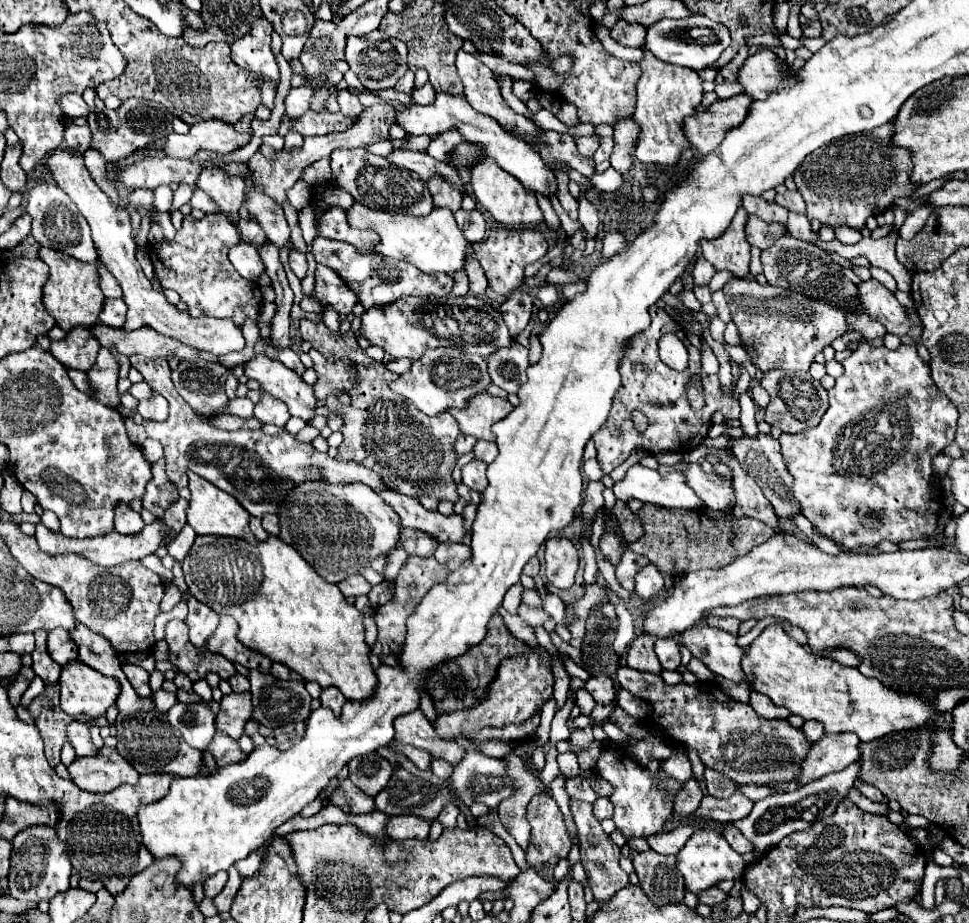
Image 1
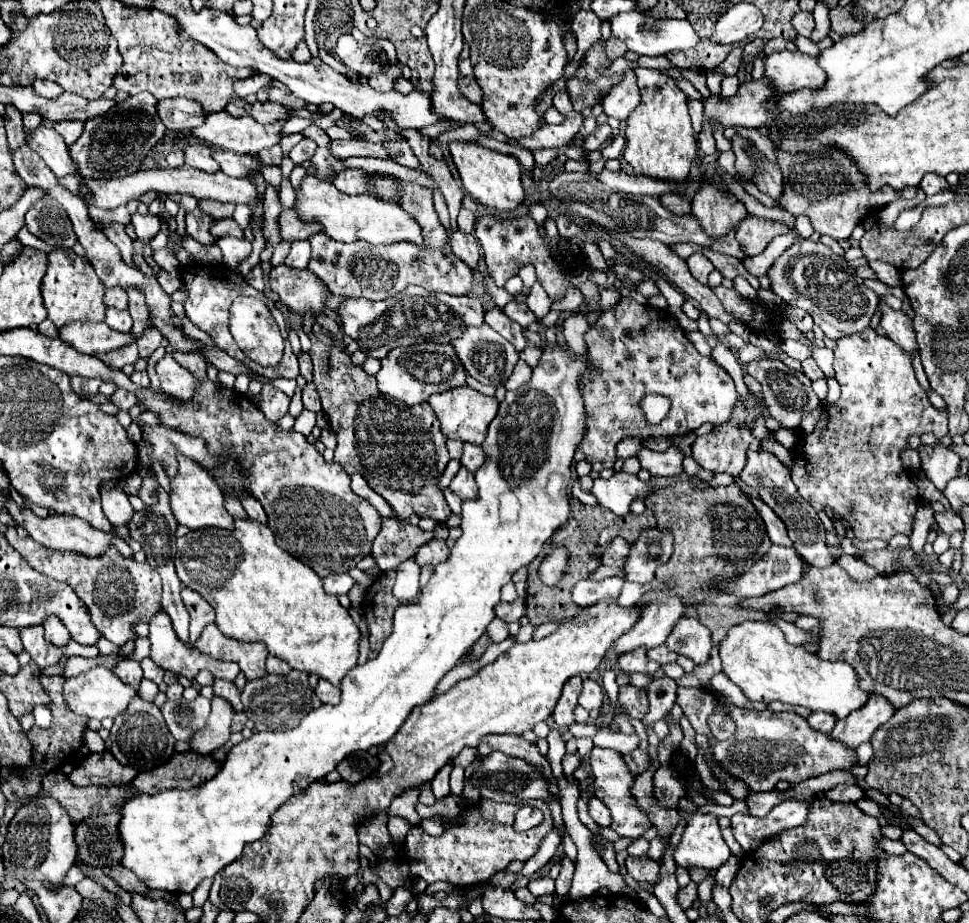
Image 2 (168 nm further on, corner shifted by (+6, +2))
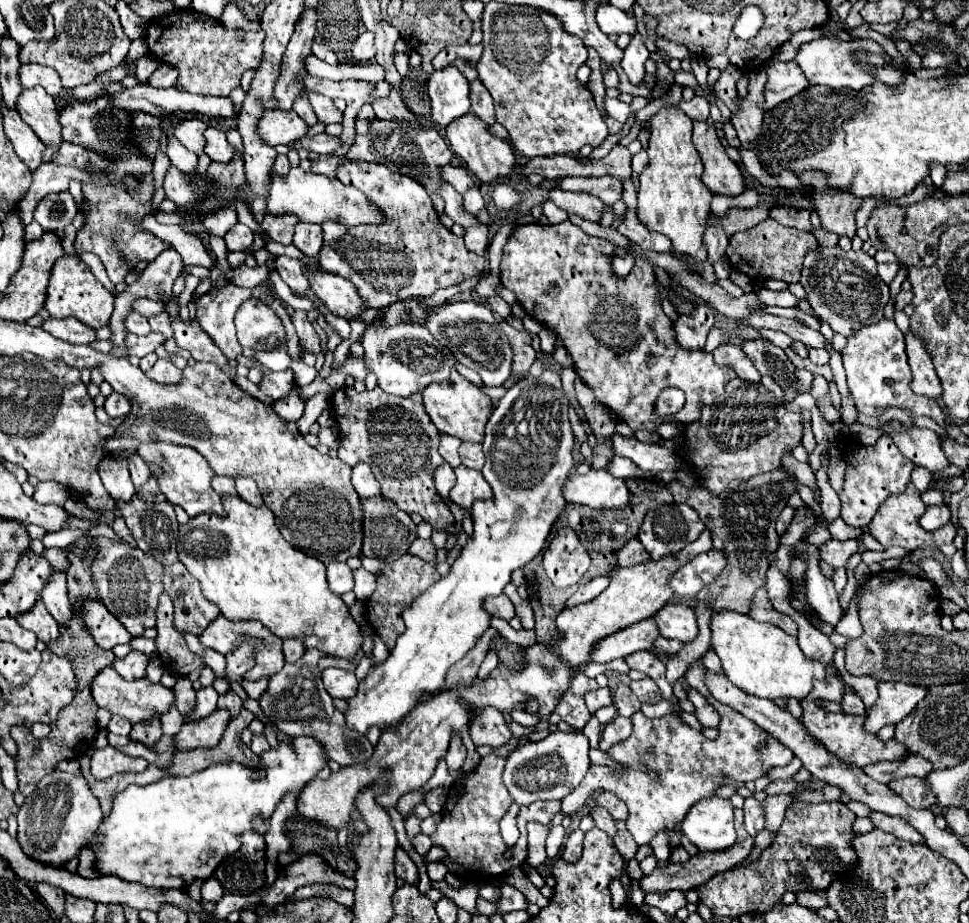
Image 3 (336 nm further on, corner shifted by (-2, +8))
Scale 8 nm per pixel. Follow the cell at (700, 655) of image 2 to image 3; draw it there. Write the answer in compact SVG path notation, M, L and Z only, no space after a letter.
M667 603L653 615L659 635L667 639L679 639L683 643L693 641L699 633L695 623L695 613L691 607L681 603Z

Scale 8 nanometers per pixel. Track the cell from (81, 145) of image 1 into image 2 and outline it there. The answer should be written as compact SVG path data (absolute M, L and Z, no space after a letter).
M65 121L65 123L55 123L55 131L65 139L67 145L71 145L83 131L81 121Z

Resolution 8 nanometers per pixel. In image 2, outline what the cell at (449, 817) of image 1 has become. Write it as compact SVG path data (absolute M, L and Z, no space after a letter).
M451 763L445 765L445 769L441 769L441 771L435 775L435 779L431 781L431 785L433 785L433 795L435 795L437 801L441 801L441 799L445 799L445 797L449 795L449 773L451 773L451 769L453 769Z

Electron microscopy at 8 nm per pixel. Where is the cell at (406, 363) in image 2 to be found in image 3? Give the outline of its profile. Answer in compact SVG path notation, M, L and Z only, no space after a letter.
M399 321L397 325L371 325L361 335L361 345L365 349L365 367L377 375L377 385L391 395L409 397L419 393L429 383L439 383L449 377L457 359L449 349L445 349L423 325L415 321Z

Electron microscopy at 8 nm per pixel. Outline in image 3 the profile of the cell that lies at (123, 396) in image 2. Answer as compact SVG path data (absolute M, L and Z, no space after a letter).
M111 393L105 399L105 411L109 417L123 417L129 413L129 409L131 409L129 401L125 401L125 397L117 397L117 393Z

